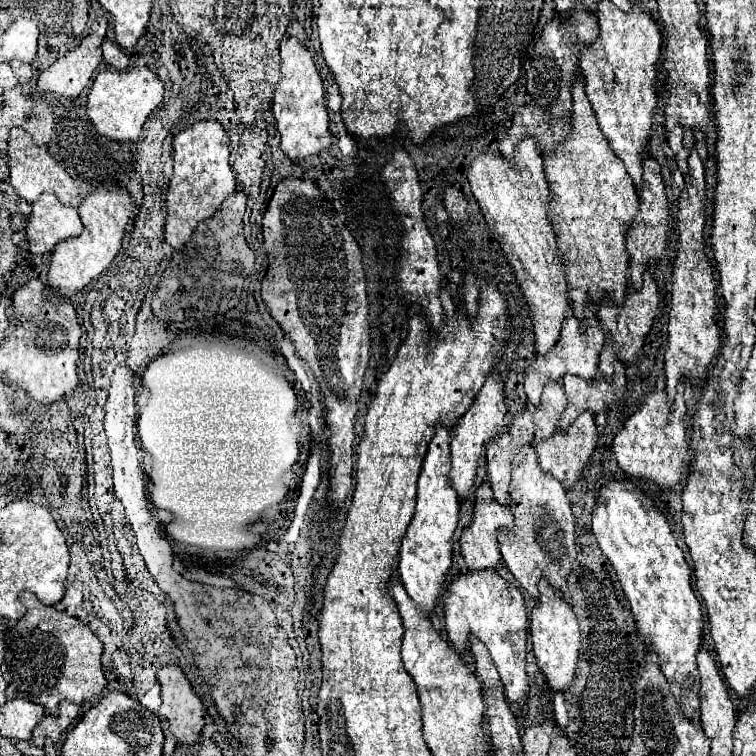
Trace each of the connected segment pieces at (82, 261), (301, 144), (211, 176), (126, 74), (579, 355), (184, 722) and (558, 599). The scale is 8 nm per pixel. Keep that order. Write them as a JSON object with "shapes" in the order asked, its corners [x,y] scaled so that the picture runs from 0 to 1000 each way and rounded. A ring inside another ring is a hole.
{"shapes":[[[[131,247],[128,253],[118,255],[102,276],[112,303],[104,313],[86,316],[73,327],[62,361],[65,380],[81,393],[97,393],[99,388],[110,385],[120,372],[126,372],[126,366],[131,366],[131,361],[136,361],[149,348],[152,337],[160,329],[165,300],[173,298],[173,258],[157,247]]],[[[382,49],[372,60],[372,107],[361,128],[361,155],[366,173],[372,176],[370,196],[385,213],[401,213],[403,208],[422,205],[435,197],[440,176],[435,173],[435,152],[430,139],[430,118],[425,99],[414,83],[411,70],[390,52]]],[[[261,160],[229,188],[229,234],[220,255],[218,319],[239,329],[263,292],[276,290],[292,269],[311,255],[311,229],[303,218],[303,181],[287,160]]],[[[179,89],[173,94],[134,94],[126,102],[115,131],[115,152],[131,179],[157,189],[176,187],[184,181],[187,168],[200,147],[216,134],[216,126],[216,107],[197,94],[197,89]]],[[[753,403],[750,419],[745,425],[742,446],[734,454],[734,462],[729,462],[729,467],[724,467],[724,470],[708,470],[708,475],[697,485],[697,491],[694,491],[694,520],[697,520],[697,528],[705,536],[713,536],[713,525],[716,525],[718,512],[726,504],[742,504],[747,493],[758,493],[758,496],[766,496],[771,501],[787,501],[790,475],[792,475],[792,467],[795,467],[795,459],[798,459],[798,451],[800,451],[800,443],[798,443],[798,435],[792,430],[787,411],[790,411],[787,403],[776,403],[774,419],[763,422],[758,417],[758,403]]],[[[221,880],[213,882],[208,888],[208,901],[213,906],[213,948],[221,951],[224,956],[224,967],[231,972],[234,978],[234,988],[242,993],[250,993],[250,988],[261,985],[266,980],[266,964],[269,964],[269,930],[263,927],[263,922],[258,919],[253,903],[247,901],[245,890],[234,882],[234,880]]],[[[716,763],[713,774],[713,800],[702,808],[702,845],[705,845],[705,864],[710,872],[710,882],[721,893],[726,909],[731,914],[750,911],[761,898],[761,880],[766,872],[766,824],[755,806],[755,800],[737,784],[721,763]]]]}

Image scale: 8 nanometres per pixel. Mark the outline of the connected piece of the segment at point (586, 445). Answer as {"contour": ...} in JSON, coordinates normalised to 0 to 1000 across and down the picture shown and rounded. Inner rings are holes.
{"contour":[[[774,544],[771,549],[766,549],[766,554],[761,554],[755,560],[755,565],[750,570],[734,570],[734,575],[729,581],[710,583],[708,594],[710,594],[716,620],[721,626],[729,626],[731,631],[737,631],[753,647],[753,642],[758,642],[766,634],[769,620],[779,612],[779,604],[782,604],[782,599],[787,594],[787,586],[790,586],[787,554],[784,554],[782,544]]]}

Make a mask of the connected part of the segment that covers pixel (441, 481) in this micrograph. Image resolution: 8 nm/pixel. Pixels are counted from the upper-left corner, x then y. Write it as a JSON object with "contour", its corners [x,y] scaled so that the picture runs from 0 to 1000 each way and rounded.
{"contour":[[[581,562],[575,567],[575,578],[567,586],[565,602],[560,607],[560,620],[554,628],[554,649],[552,649],[552,673],[549,681],[533,708],[530,726],[528,726],[528,761],[538,779],[538,787],[554,800],[557,808],[567,811],[573,808],[578,790],[583,787],[591,755],[597,753],[597,721],[599,721],[599,705],[604,697],[607,684],[607,657],[594,636],[597,623],[597,597],[594,597],[594,581],[597,567],[589,562]]]}

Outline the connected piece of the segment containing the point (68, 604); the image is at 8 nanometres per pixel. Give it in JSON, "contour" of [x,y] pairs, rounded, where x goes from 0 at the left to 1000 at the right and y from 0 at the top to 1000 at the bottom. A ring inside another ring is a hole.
{"contour":[[[89,774],[89,784],[86,784],[86,790],[81,792],[81,800],[83,800],[86,806],[99,806],[107,795],[110,795],[110,784],[107,784],[102,776],[91,776],[91,774]]]}

